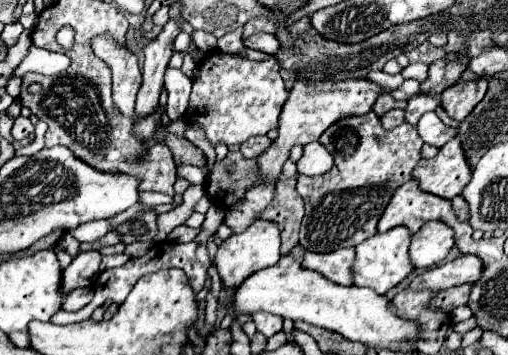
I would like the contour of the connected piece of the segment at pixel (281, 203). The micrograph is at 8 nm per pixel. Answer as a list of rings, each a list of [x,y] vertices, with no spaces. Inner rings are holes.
[[[281,176],[277,182],[277,194],[273,202],[263,210],[263,220],[273,220],[281,228],[281,254],[289,252],[297,244],[297,234],[299,226],[303,220],[303,198],[295,190],[297,178],[287,178]]]

